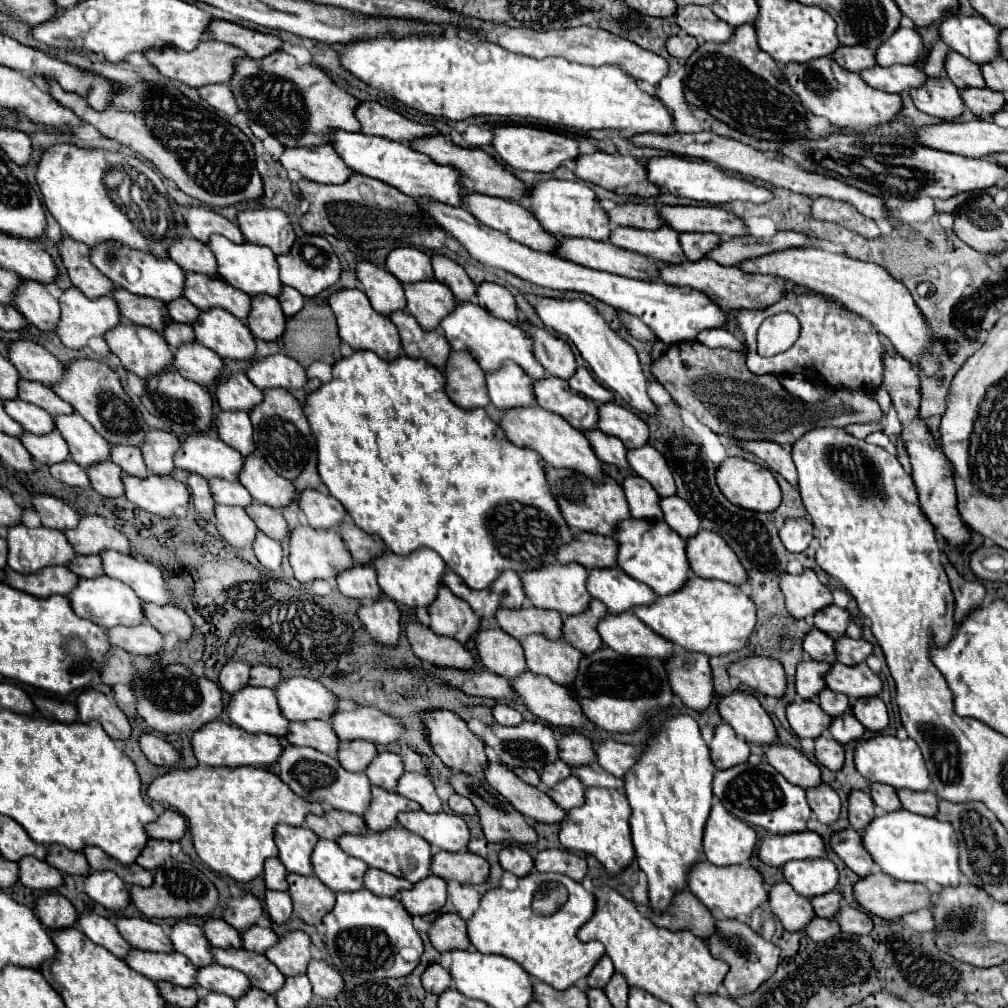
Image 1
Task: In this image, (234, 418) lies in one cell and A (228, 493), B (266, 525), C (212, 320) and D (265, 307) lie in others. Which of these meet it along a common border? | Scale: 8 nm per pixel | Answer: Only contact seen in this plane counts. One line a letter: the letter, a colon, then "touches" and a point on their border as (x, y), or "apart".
A: apart
B: apart
C: apart
D: apart

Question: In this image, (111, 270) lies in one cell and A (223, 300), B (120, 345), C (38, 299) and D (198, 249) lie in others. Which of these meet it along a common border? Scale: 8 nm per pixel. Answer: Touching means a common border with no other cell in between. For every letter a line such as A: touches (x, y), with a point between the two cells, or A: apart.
A: touches (184, 284)
B: apart
C: apart
D: touches (177, 264)

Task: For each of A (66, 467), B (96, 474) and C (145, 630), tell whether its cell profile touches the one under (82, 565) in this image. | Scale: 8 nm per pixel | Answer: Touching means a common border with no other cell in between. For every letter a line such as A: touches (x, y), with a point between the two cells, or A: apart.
A: apart
B: apart
C: apart

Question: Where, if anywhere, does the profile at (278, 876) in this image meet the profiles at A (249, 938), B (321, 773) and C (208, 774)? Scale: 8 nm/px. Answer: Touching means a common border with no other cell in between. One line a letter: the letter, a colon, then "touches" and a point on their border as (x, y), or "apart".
A: apart
B: apart
C: touches (264, 863)

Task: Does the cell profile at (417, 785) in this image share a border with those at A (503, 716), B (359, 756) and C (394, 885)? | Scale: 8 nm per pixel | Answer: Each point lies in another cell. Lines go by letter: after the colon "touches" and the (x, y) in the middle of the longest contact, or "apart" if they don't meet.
A: apart
B: apart
C: apart

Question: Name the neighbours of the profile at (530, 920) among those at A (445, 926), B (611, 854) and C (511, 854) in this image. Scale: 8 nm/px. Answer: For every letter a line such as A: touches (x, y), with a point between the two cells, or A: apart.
A: touches (467, 935)
B: apart
C: touches (528, 874)

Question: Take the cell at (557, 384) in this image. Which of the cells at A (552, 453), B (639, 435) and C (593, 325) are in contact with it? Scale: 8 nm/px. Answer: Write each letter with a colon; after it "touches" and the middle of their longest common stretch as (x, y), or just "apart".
A: touches (560, 417)
B: touches (598, 416)
C: apart

